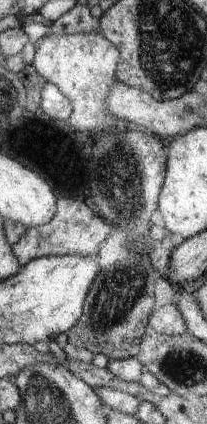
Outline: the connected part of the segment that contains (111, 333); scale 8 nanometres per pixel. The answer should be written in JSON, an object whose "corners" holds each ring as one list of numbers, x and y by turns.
{"corners":[[132,252,121,261,105,267,91,283,82,315,67,331,68,342,94,354,103,353,109,360,139,357,142,338,148,332,149,317,155,305,155,279,158,273,148,258]]}

